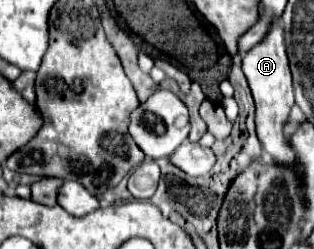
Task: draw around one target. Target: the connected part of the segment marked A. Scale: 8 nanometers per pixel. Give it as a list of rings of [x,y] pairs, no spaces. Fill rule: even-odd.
[[[278,18],[272,20],[264,40],[242,56],[242,72],[248,78],[256,102],[256,132],[264,152],[268,152],[274,158],[274,162],[294,166],[296,164],[294,150],[290,150],[288,138],[282,134],[282,126],[286,124],[290,108],[294,104],[294,90],[292,90],[292,74],[290,74],[286,46],[284,46],[284,30]]]

